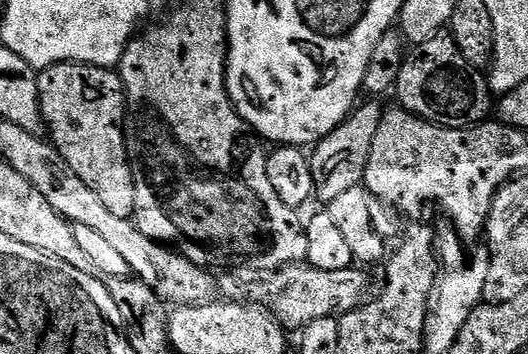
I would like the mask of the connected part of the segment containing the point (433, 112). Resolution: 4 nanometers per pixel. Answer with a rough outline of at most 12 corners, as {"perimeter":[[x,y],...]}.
{"perimeter":[[449,35],[412,46],[400,108],[449,129],[495,109],[486,74]]}

